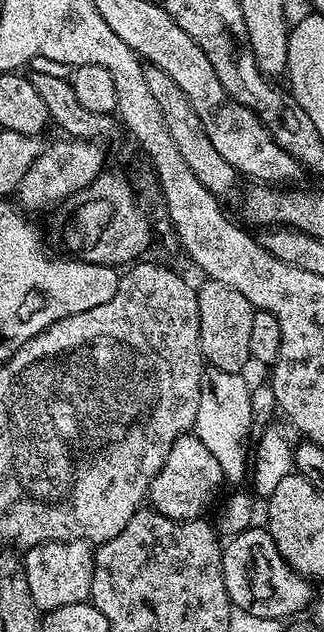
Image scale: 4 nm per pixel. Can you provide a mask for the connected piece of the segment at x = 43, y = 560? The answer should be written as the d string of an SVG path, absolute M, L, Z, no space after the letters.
M53 540L25 549L24 561L34 605L43 613L90 600L95 549L85 540Z

